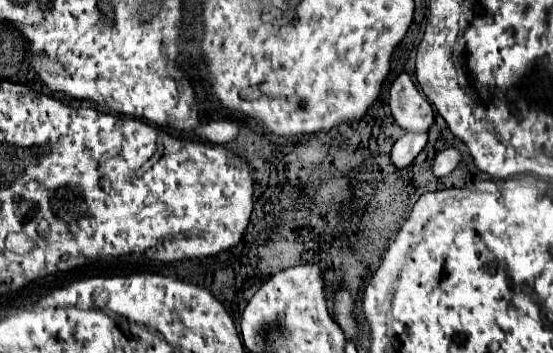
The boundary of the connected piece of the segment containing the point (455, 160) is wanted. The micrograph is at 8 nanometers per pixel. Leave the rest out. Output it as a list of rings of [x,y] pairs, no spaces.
[[[448,147],[448,149],[444,149],[436,155],[434,165],[432,165],[432,173],[436,177],[444,177],[444,175],[448,175],[450,171],[456,169],[460,159],[462,159],[462,153],[456,147]]]

